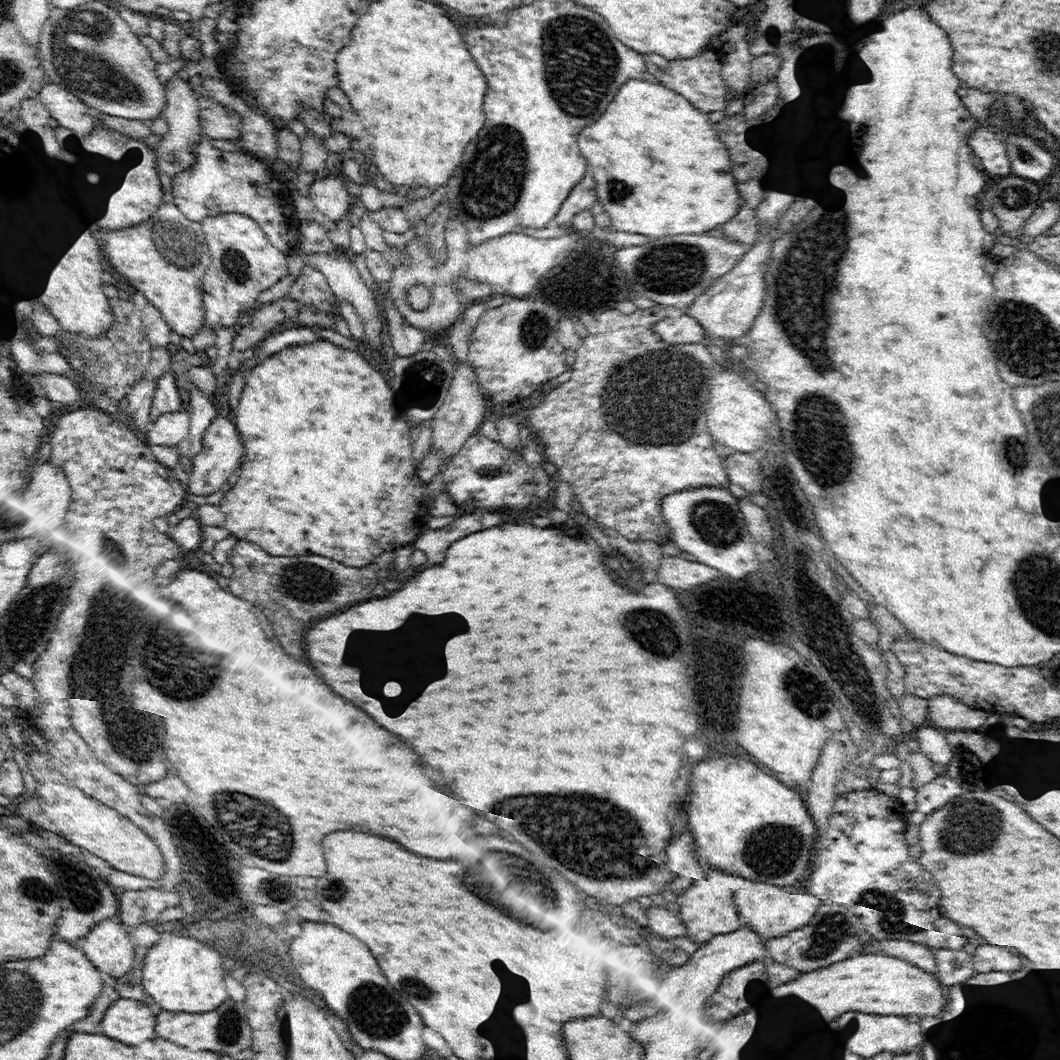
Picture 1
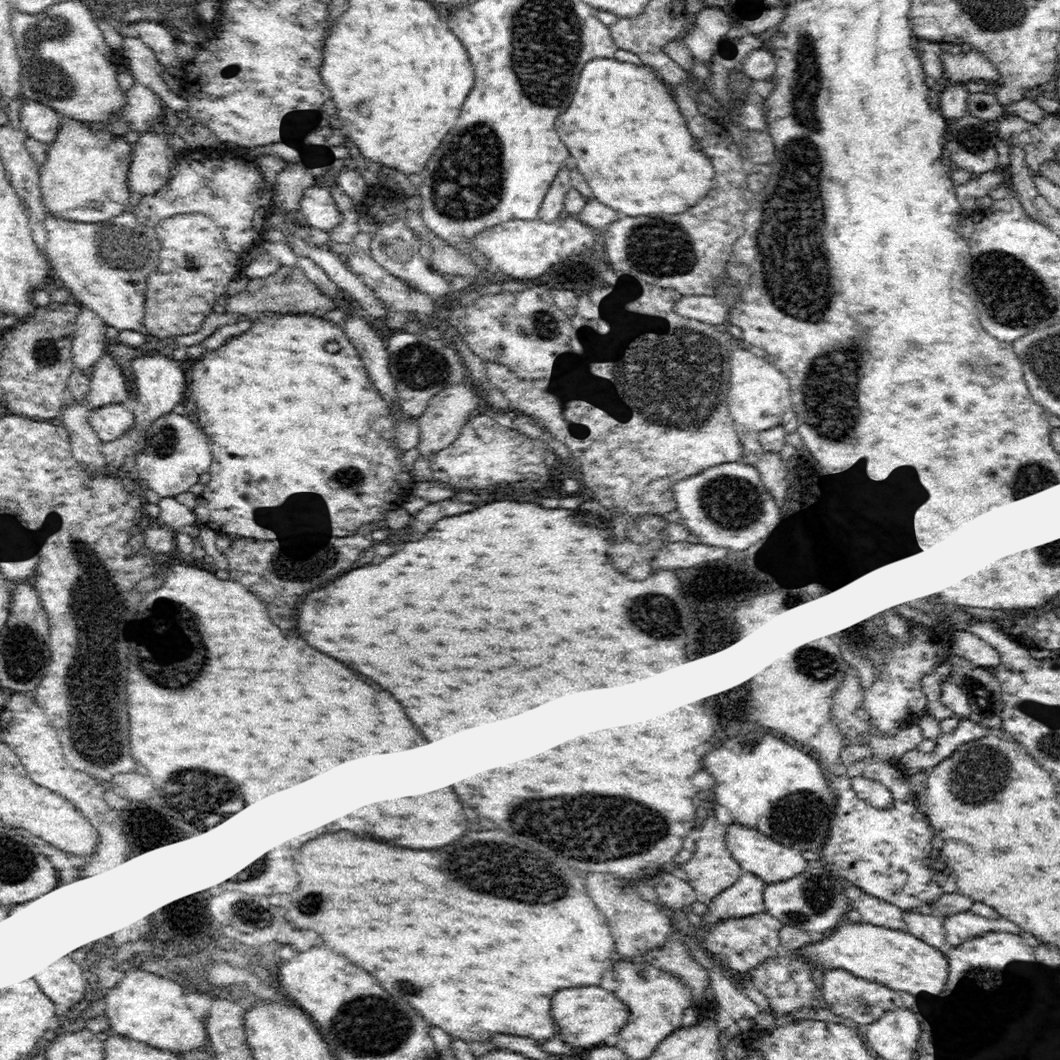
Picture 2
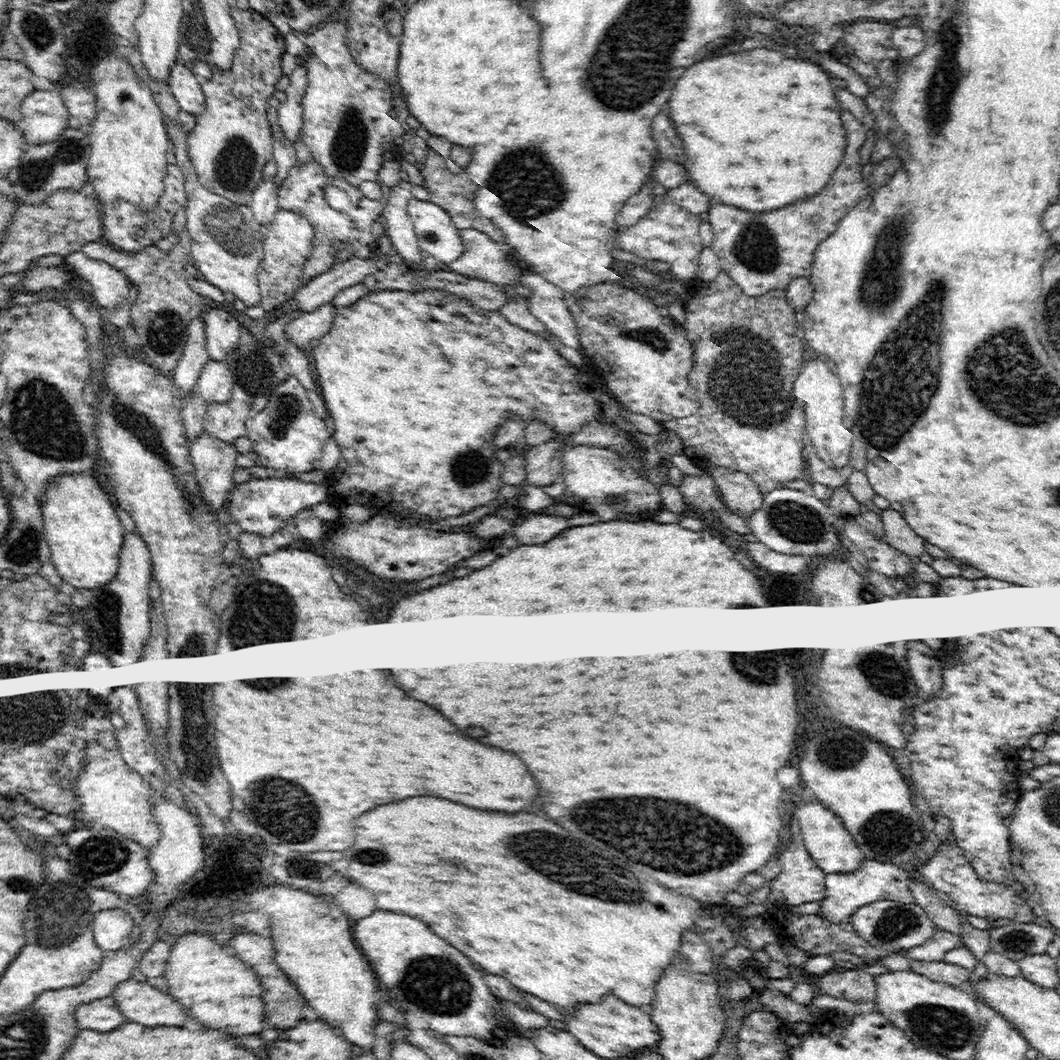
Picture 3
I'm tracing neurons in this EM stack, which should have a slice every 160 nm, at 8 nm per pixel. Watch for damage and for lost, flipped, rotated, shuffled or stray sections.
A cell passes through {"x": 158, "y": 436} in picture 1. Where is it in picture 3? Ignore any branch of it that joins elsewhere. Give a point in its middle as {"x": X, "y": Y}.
{"x": 216, "y": 383}

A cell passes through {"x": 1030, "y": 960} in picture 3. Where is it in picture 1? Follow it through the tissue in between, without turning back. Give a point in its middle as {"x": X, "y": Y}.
{"x": 993, "y": 957}

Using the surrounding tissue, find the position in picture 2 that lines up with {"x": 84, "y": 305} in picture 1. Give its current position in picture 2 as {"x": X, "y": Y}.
{"x": 21, "y": 314}

